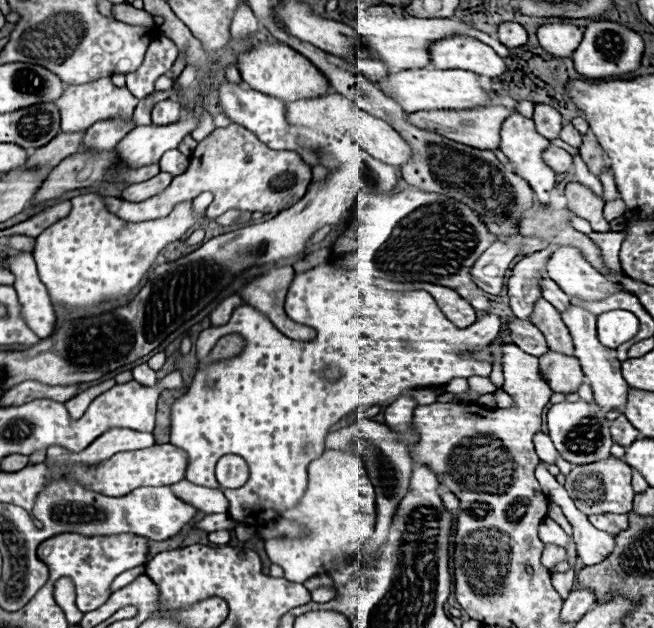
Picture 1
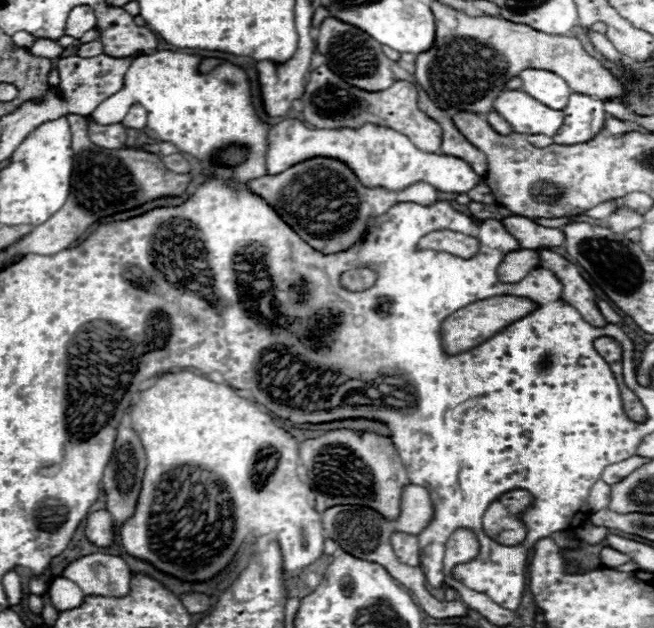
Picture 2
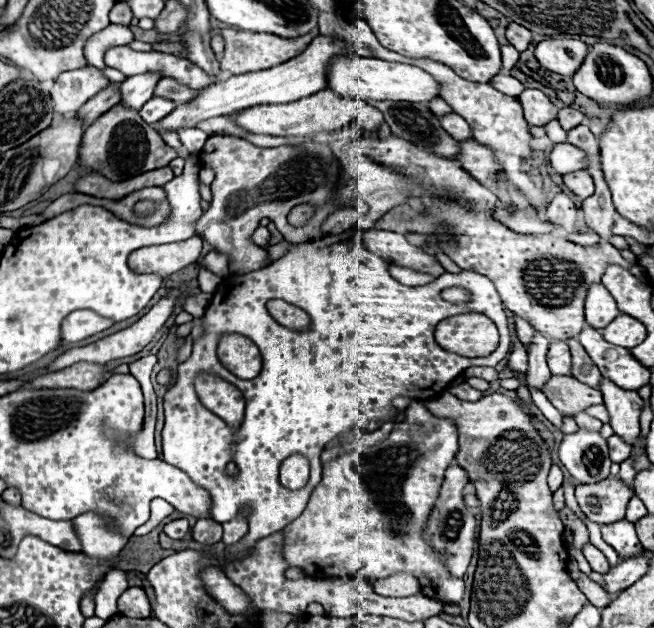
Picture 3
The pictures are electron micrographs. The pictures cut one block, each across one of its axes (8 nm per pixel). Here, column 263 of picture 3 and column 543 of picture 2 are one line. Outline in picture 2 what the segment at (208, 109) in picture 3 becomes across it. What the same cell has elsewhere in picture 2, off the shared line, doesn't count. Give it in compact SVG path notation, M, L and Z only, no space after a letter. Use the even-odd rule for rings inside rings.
M528 68L518 76L522 78L522 90L538 102L542 102L544 106L562 110L568 104L568 96L572 94L572 90L564 82L564 78L556 76L554 72Z

